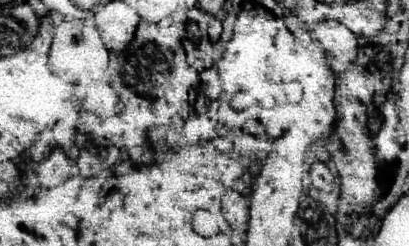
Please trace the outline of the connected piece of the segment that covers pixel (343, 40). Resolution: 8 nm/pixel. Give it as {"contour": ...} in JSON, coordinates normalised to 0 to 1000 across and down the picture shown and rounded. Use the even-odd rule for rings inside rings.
{"contour":[[[787,85],[763,118],[773,175],[826,248],[861,248],[875,215],[870,150],[822,85]]]}

